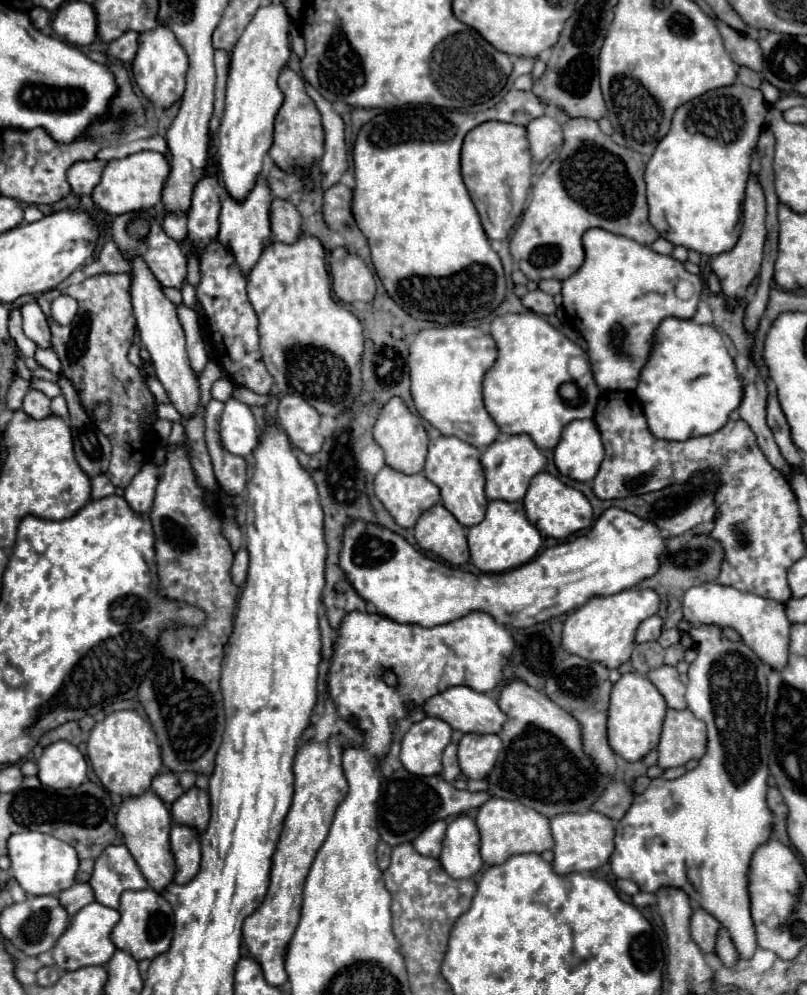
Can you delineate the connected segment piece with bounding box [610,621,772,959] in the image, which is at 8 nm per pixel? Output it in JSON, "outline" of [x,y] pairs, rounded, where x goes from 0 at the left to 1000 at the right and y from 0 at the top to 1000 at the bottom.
{"outline":[[[845,624],[843,626],[843,636],[845,636],[845,648],[848,650],[855,650],[855,652],[862,652],[865,654],[865,660],[862,664],[855,668],[855,674],[853,674],[853,696],[850,696],[850,705],[853,705],[853,713],[875,727],[877,731],[877,755],[875,759],[867,763],[865,771],[853,775],[850,779],[845,779],[843,783],[835,783],[835,785],[828,785],[828,783],[808,783],[805,785],[805,791],[791,799],[783,807],[783,811],[778,813],[778,817],[773,819],[773,823],[766,827],[763,831],[763,853],[756,861],[756,869],[758,869],[758,877],[768,883],[781,883],[786,885],[793,895],[803,895],[803,897],[813,897],[818,891],[823,889],[833,889],[833,891],[843,891],[848,893],[857,906],[862,906],[862,910],[867,910],[870,914],[875,914],[880,920],[885,920],[890,924],[890,928],[905,938],[907,942],[907,948],[917,960],[917,964],[929,964],[937,956],[937,938],[934,938],[934,928],[932,928],[932,922],[929,922],[929,902],[927,902],[927,883],[924,883],[924,877],[927,877],[927,869],[929,869],[929,863],[932,863],[932,857],[954,843],[954,837],[957,837],[957,817],[949,809],[949,795],[952,795],[952,759],[949,759],[949,751],[944,751],[947,747],[942,747],[942,727],[947,725],[947,717],[949,717],[949,668],[937,660],[937,656],[924,650],[919,644],[914,646],[907,646],[907,644],[900,644],[895,642],[892,638],[892,630],[877,630],[877,628],[870,628],[870,630],[857,630],[855,626]]]}

